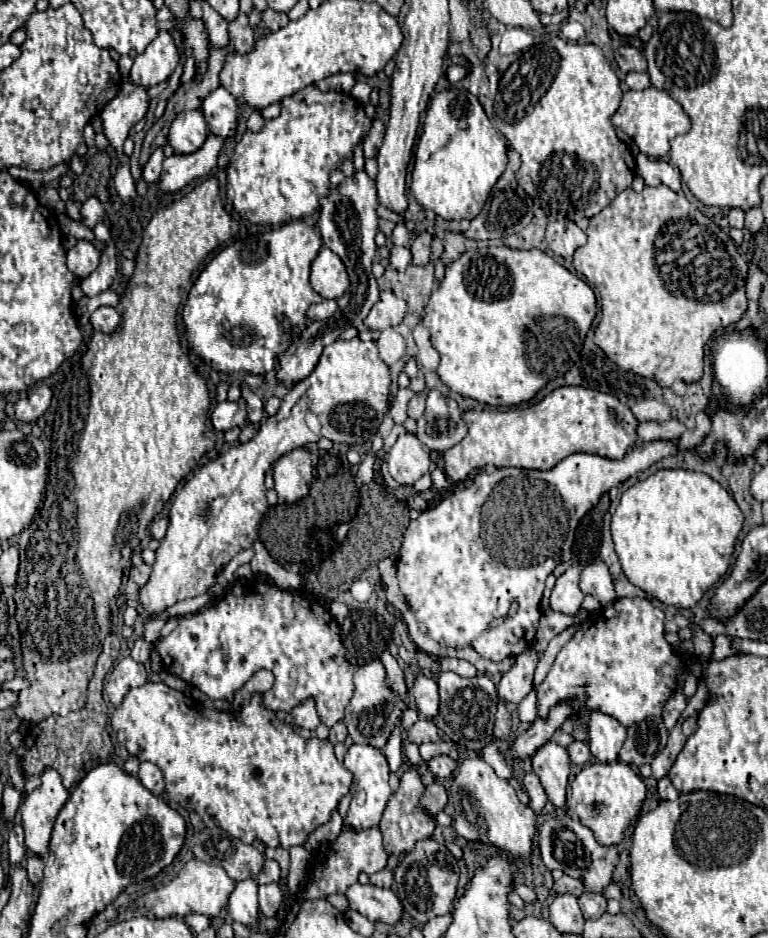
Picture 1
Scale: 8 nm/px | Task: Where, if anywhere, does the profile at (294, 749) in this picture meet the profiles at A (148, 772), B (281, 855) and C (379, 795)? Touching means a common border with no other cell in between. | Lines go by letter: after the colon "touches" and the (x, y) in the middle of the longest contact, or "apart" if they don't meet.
A: touches (160, 771)
B: touches (276, 846)
C: touches (350, 786)

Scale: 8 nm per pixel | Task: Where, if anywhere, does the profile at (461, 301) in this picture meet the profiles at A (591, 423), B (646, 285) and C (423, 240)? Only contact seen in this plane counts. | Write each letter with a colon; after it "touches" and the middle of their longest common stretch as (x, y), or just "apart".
A: touches (506, 406)
B: touches (583, 277)
C: apart

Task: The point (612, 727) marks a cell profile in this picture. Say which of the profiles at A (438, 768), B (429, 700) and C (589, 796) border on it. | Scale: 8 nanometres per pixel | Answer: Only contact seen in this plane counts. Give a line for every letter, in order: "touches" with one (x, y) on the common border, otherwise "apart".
A: apart
B: apart
C: touches (605, 762)

